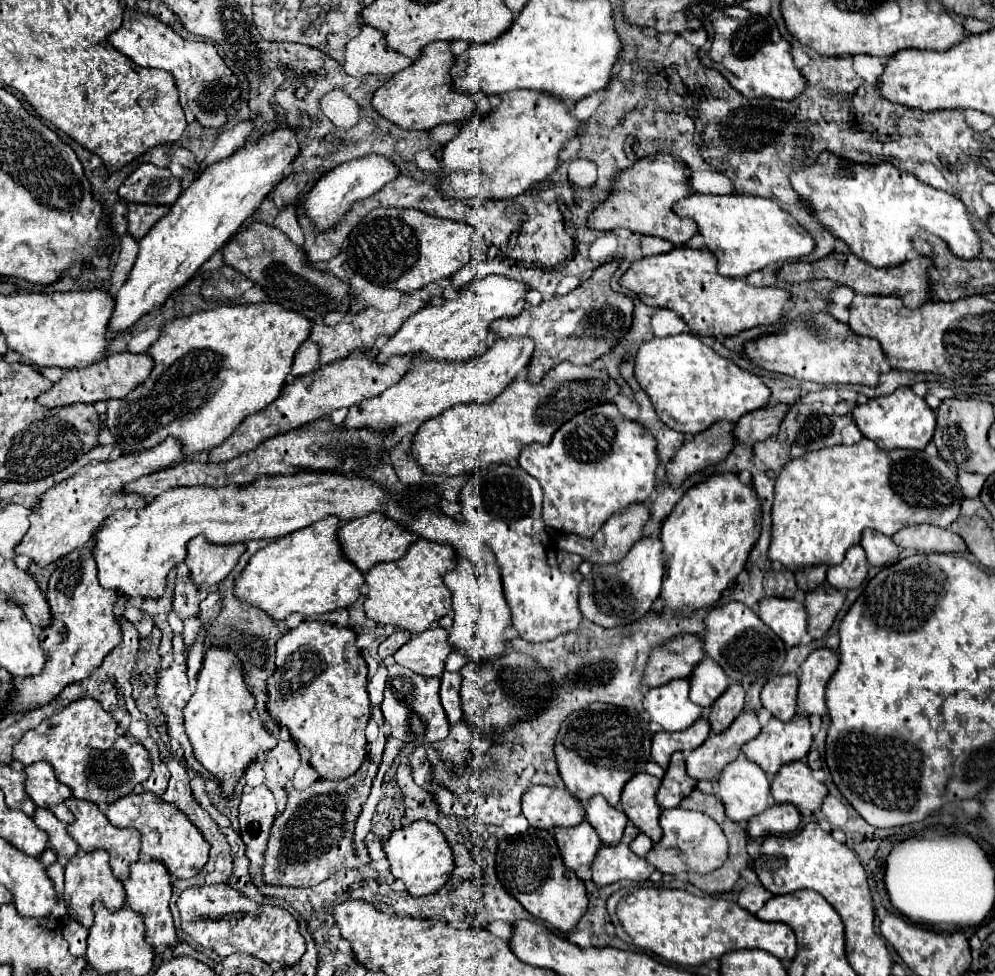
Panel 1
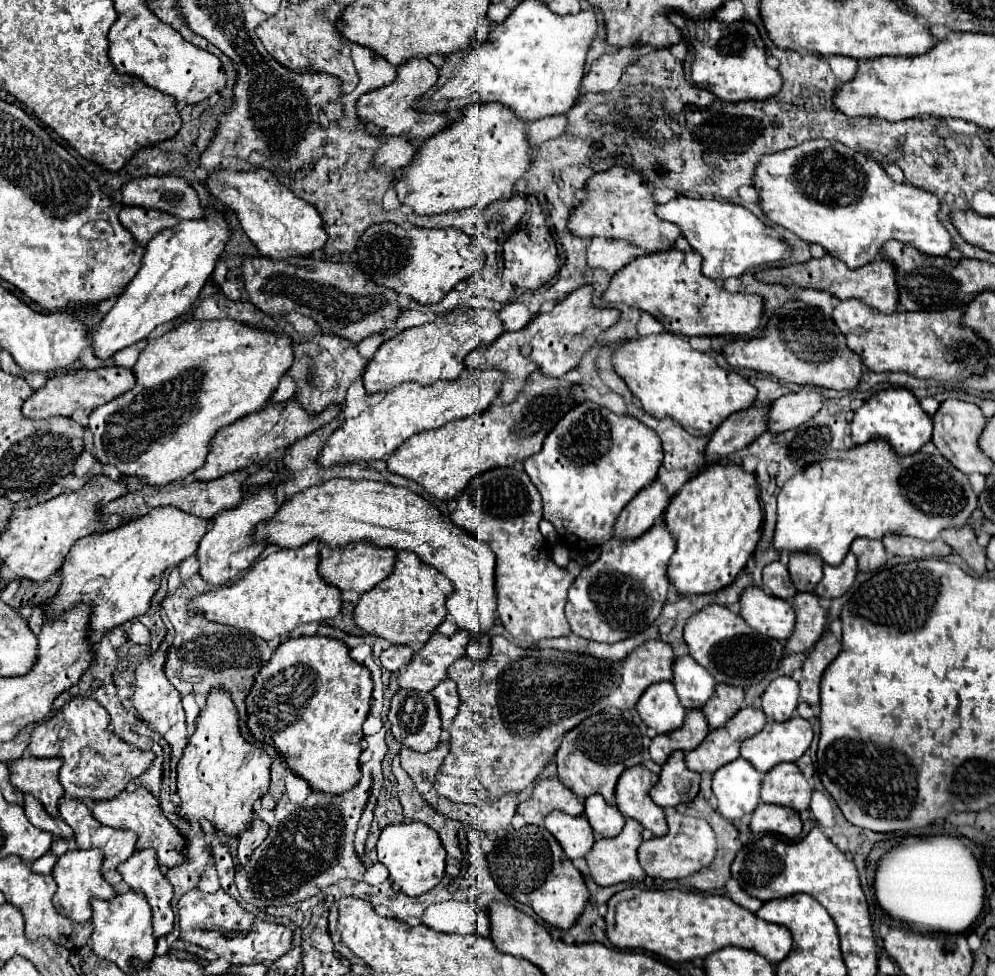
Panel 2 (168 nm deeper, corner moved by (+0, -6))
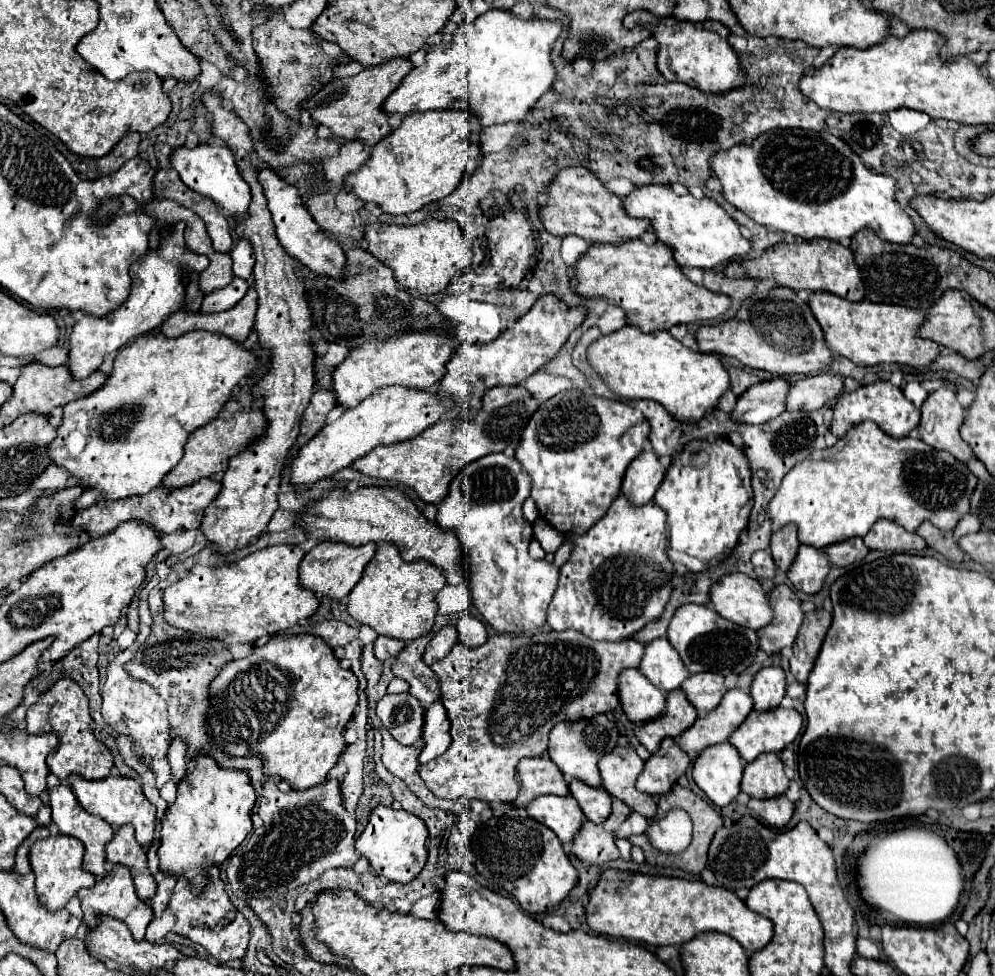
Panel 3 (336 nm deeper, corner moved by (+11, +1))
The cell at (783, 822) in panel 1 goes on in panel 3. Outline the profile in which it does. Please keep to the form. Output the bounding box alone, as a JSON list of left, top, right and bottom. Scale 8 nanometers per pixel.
[747,795,795,827]

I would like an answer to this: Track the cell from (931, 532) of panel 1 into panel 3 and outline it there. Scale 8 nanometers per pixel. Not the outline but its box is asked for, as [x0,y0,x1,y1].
[863,519,925,553]

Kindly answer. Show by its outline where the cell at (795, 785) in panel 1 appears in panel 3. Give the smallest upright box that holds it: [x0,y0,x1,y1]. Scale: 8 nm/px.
[741,755,789,799]

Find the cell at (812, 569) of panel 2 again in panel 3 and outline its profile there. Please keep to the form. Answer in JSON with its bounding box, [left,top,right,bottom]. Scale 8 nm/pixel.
[771,523,801,571]

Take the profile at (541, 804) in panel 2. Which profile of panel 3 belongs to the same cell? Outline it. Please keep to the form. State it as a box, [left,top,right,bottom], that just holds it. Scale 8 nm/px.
[515,757,567,809]

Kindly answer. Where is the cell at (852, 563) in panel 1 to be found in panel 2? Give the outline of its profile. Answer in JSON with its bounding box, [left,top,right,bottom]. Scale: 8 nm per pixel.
[816,552,858,598]

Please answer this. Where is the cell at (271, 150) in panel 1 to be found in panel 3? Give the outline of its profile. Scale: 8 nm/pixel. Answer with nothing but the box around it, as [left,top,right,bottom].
[69,222,209,379]

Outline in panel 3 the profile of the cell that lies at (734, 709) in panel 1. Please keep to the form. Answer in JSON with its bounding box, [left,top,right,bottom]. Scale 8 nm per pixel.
[681,671,727,715]

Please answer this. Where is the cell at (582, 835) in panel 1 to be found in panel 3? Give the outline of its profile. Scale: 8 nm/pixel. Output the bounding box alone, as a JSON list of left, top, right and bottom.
[525,795,583,843]

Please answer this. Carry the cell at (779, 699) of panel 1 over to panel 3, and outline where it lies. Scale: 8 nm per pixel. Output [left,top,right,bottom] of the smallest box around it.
[751,667,785,711]

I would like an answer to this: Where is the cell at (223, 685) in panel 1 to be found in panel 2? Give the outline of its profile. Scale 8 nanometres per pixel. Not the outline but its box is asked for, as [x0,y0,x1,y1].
[178,688,272,836]

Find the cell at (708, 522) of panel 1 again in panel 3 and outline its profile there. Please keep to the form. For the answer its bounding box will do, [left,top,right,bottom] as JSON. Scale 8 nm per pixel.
[653,439,751,571]

